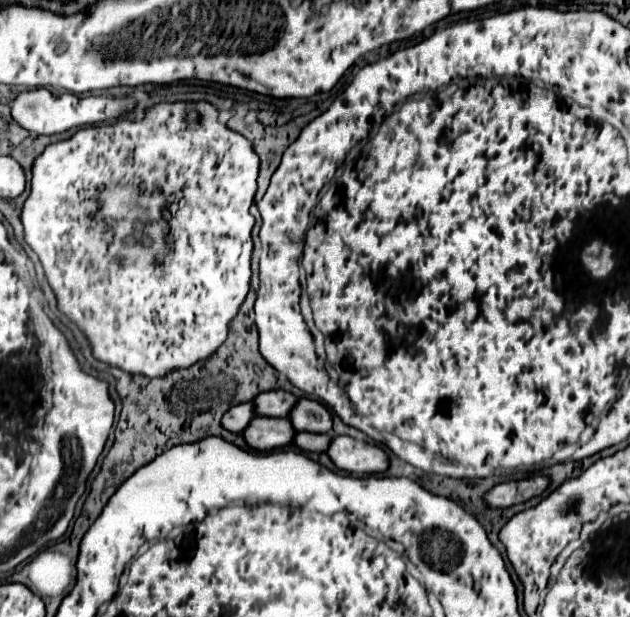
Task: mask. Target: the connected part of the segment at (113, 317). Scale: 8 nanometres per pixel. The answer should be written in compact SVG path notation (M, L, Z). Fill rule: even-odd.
M206 101L172 104L160 102L150 106L142 120L122 118L116 124L104 128L88 126L84 130L78 130L72 138L54 142L44 148L44 152L32 164L32 190L20 214L24 224L24 240L40 258L48 284L56 294L58 310L80 328L80 332L90 342L92 356L98 362L122 368L126 374L162 378L172 370L190 368L194 366L194 362L210 358L214 350L224 344L230 322L236 318L250 290L250 260L254 248L250 236L254 228L254 216L250 214L250 206L258 188L258 172L260 158L258 154L254 154L250 142L242 138L242 134L218 122L218 110ZM186 118L192 124L196 124L198 120L200 122L196 126L188 126ZM136 176L142 180L142 184L146 184L148 190L162 190L170 197L170 202L164 194L146 194L142 191L135 194L133 203L142 203L142 211L134 220L132 234L124 236L123 243L126 246L117 257L119 266L116 266L116 262L112 262L112 256L108 258L106 238L102 236L102 232L96 232L98 224L92 224L88 216L96 210L92 198L96 196L96 190L100 186L108 184L110 180L130 184ZM167 211L166 219L170 224L169 233L173 245L169 239L163 251L155 256L157 262L164 258L162 263L153 265L154 272L152 270L146 276L144 273L148 271L148 263L143 263L143 256L140 256L146 246L138 243L138 240L140 236L147 235L161 241L168 224L160 216ZM102 252L108 262L98 258L102 256Z

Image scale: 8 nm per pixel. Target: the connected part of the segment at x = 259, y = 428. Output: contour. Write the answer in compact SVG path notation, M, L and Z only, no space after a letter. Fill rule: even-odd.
M260 418L250 420L248 430L242 432L246 444L254 450L272 450L292 442L294 428L288 418Z

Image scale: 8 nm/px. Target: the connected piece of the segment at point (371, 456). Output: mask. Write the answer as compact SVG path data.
M332 436L326 454L336 468L356 476L380 474L388 468L388 456L378 446L354 440L350 436Z

